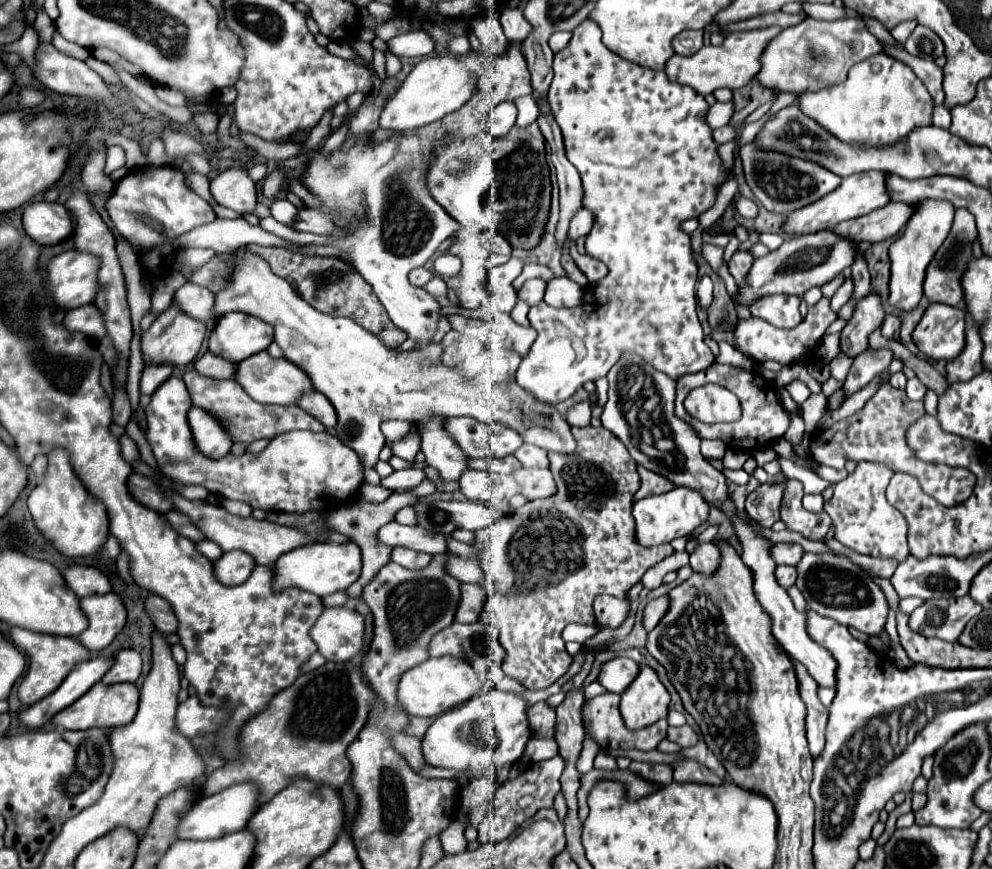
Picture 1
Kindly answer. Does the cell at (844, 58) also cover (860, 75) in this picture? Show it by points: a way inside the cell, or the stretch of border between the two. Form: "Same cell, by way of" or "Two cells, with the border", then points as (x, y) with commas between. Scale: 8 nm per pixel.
Two cells, with the border (820, 90), (827, 88), (827, 86), (834, 86), (844, 82), (846, 77), (848, 77), (849, 70), (854, 65), (884, 51)

